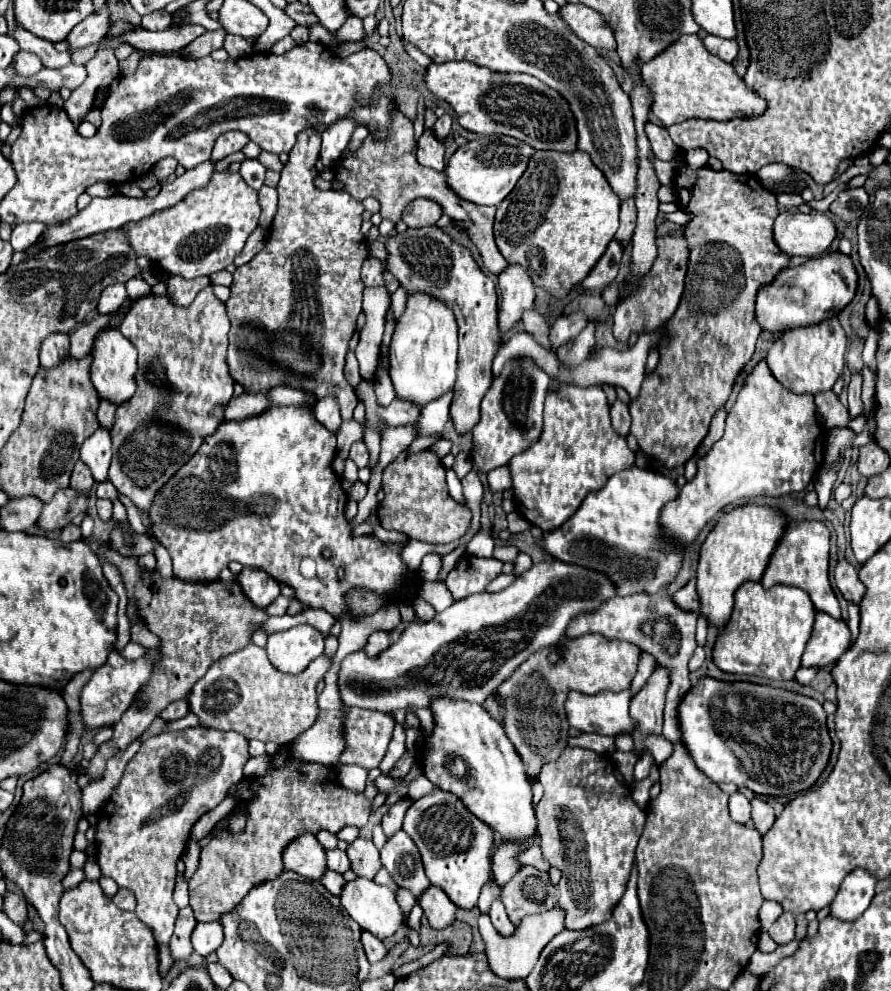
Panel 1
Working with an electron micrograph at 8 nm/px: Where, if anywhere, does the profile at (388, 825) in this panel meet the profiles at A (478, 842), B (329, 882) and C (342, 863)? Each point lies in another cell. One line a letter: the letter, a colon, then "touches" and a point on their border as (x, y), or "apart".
A: touches (404, 814)
B: apart
C: apart

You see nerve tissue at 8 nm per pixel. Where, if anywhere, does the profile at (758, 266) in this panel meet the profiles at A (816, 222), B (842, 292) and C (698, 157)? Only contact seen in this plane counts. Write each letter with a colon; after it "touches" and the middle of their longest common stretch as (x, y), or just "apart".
A: touches (773, 237)
B: touches (760, 286)
C: touches (694, 166)

